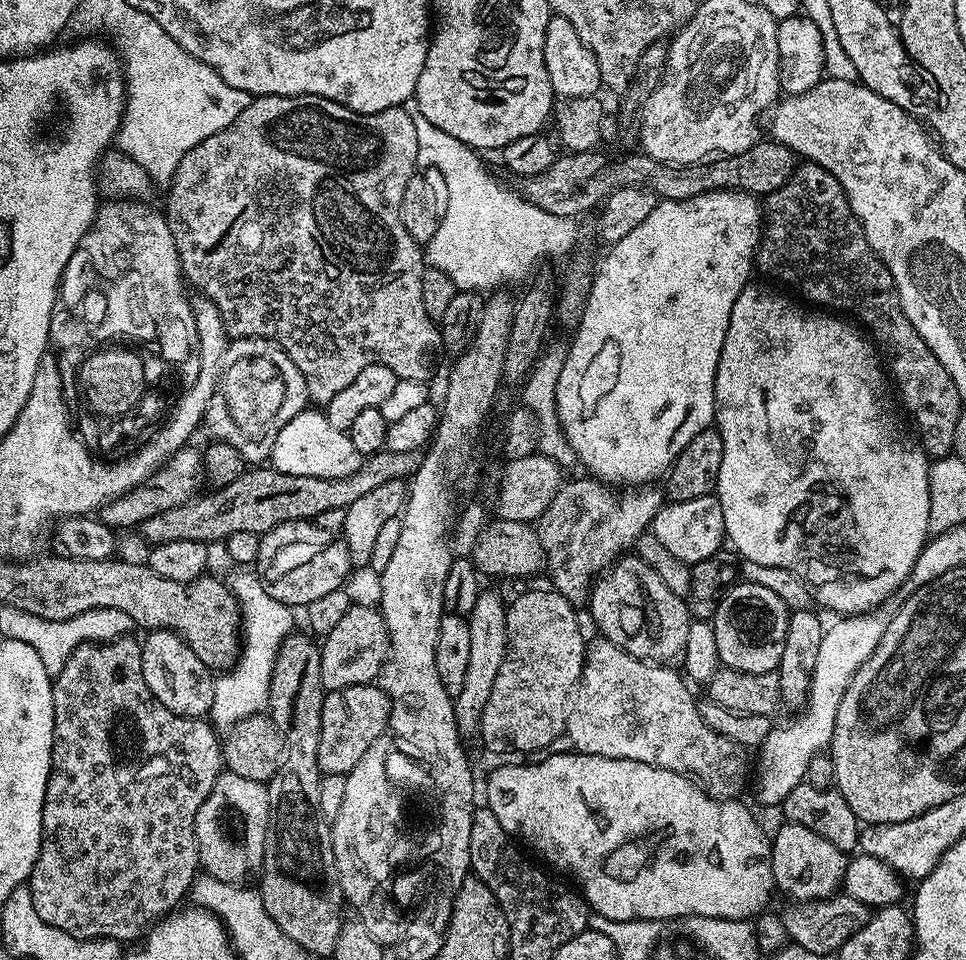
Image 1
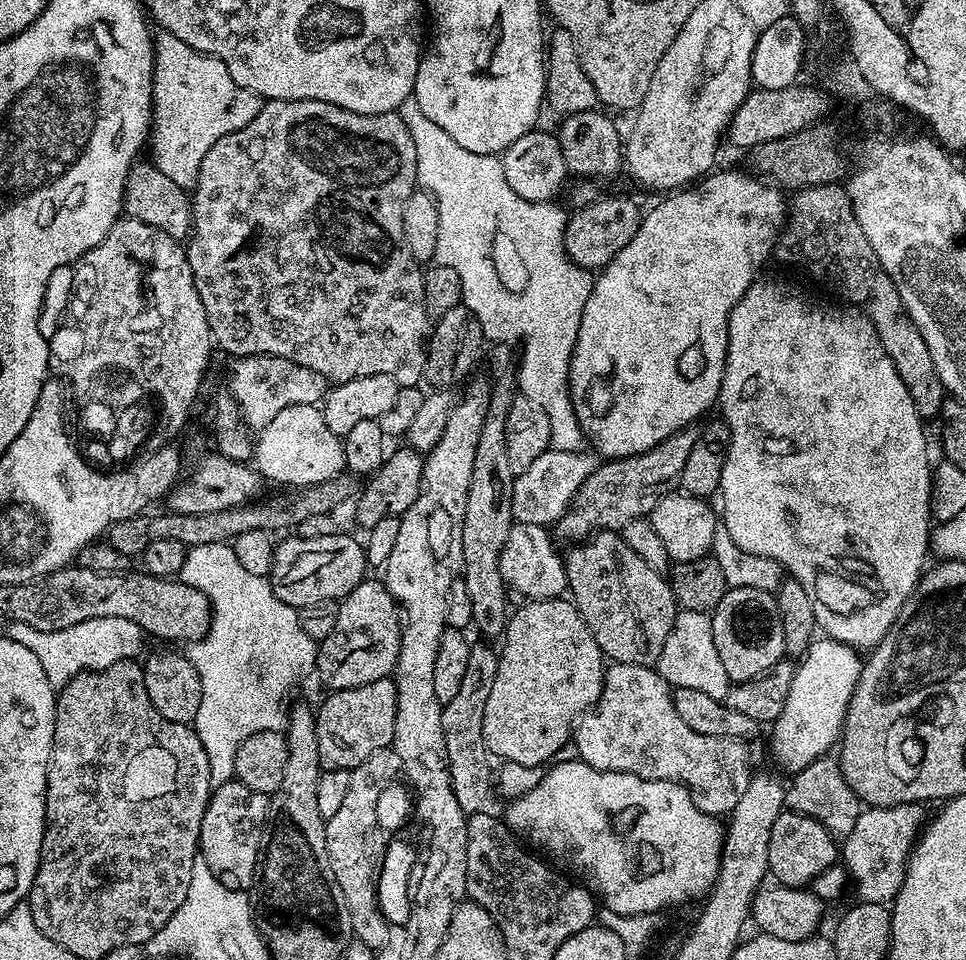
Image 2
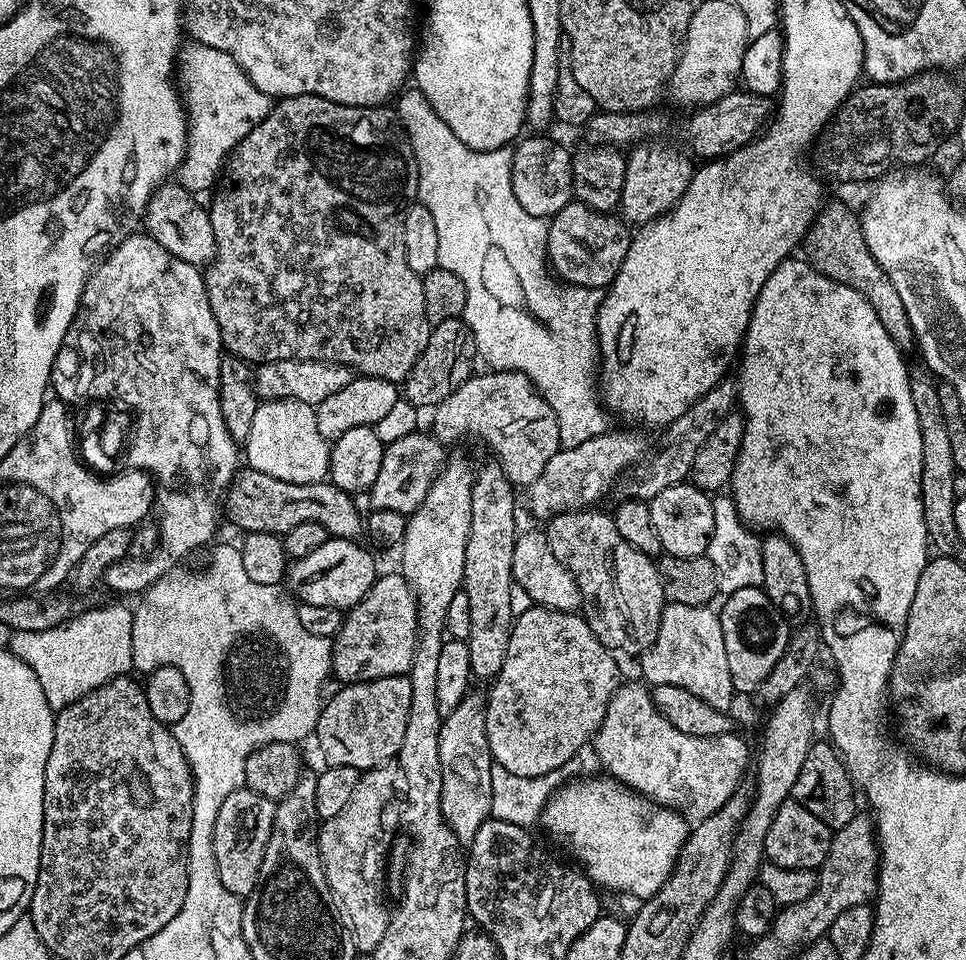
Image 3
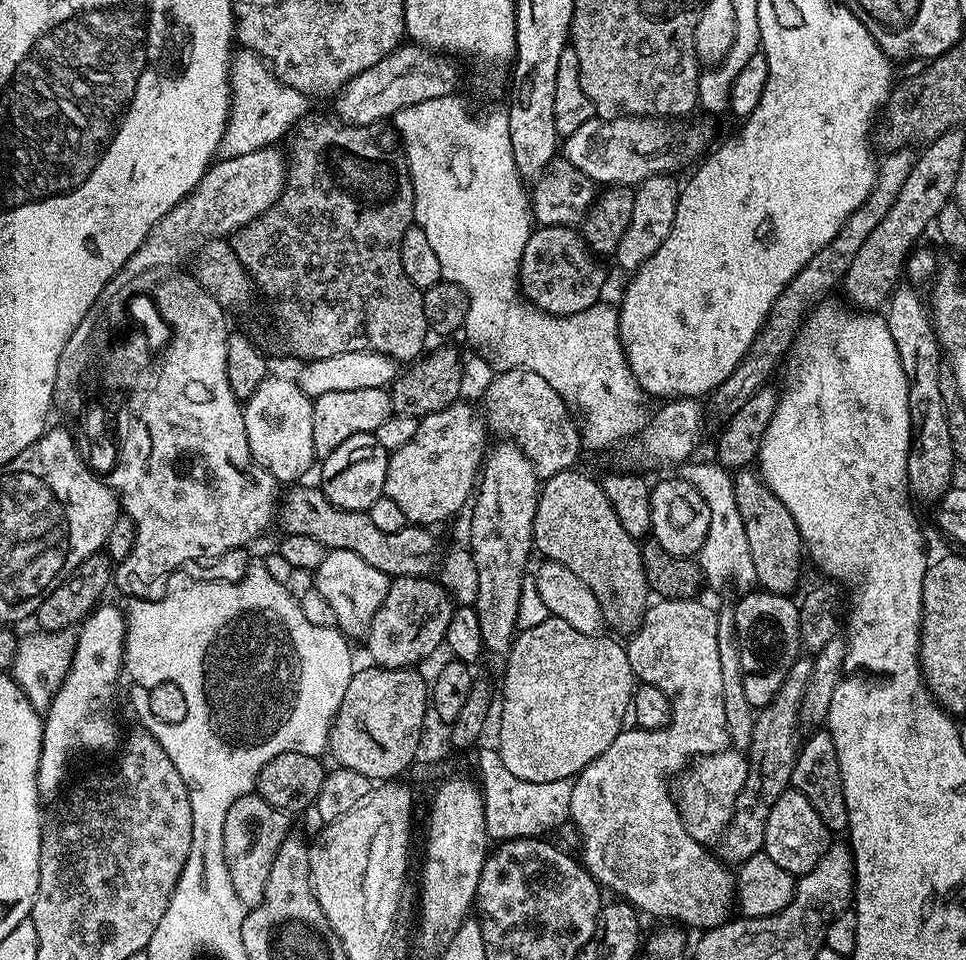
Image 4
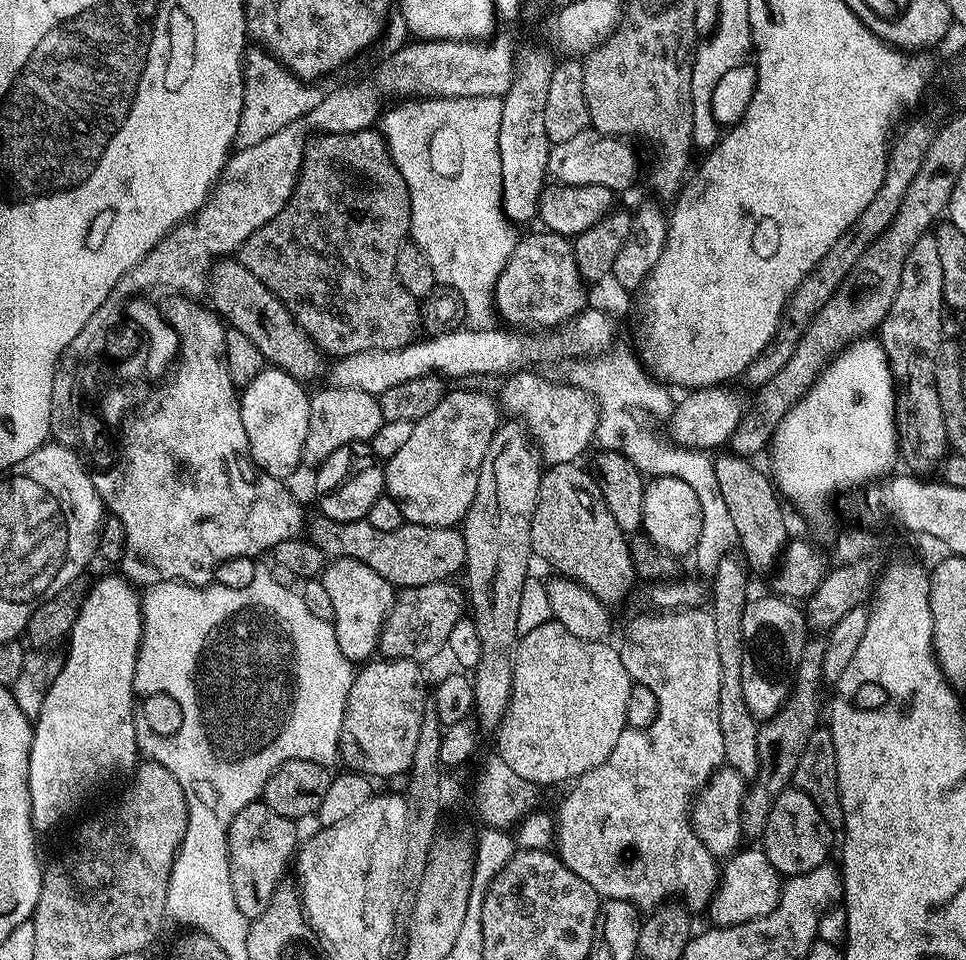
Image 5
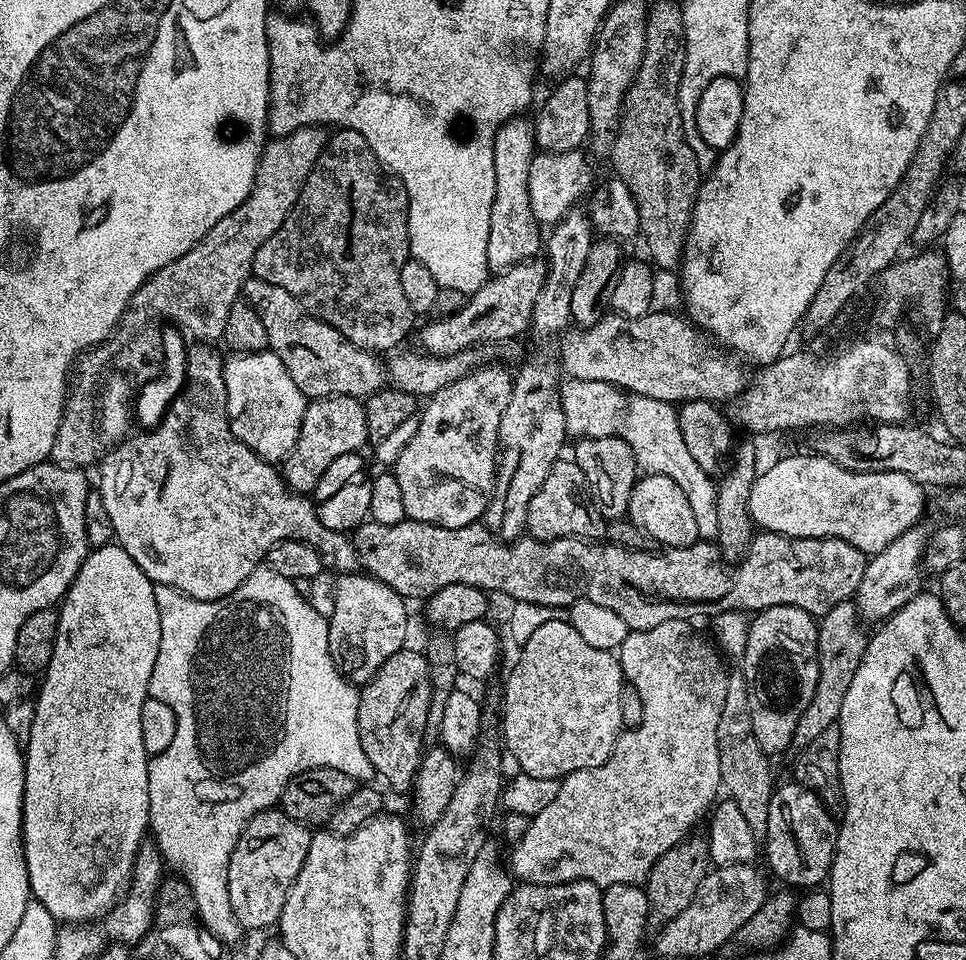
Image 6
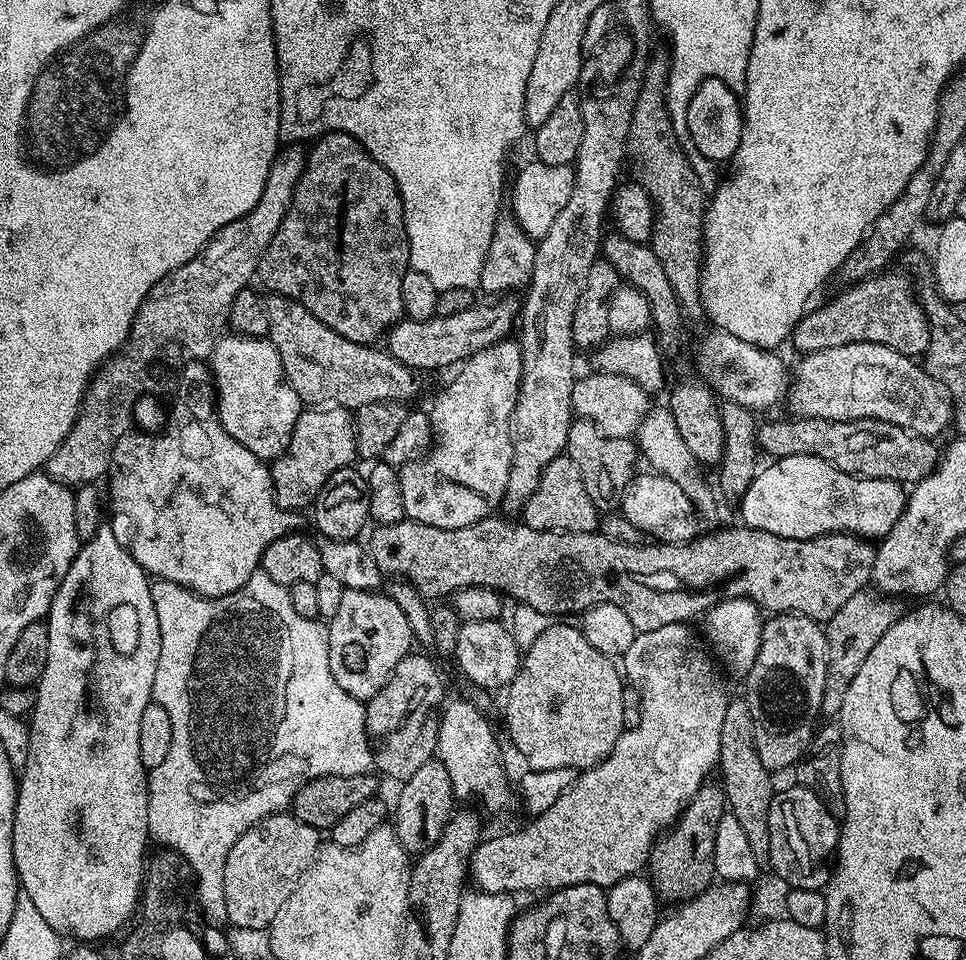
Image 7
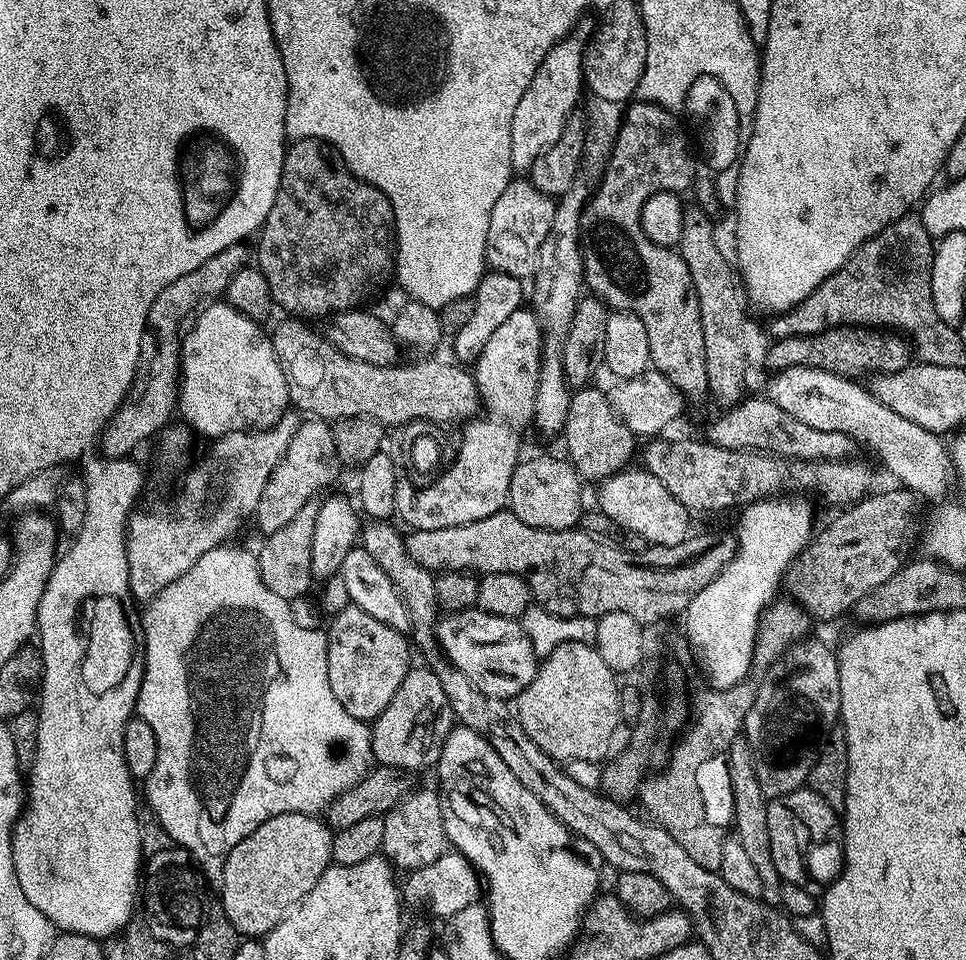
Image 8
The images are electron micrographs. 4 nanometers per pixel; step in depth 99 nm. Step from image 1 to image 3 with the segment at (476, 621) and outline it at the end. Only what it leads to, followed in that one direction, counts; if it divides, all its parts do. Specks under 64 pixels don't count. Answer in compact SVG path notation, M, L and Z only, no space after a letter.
M469 691L468 697L440 721L438 758L442 766L442 814L461 845L472 843L478 826L491 817L492 751L486 738L488 698L483 691Z

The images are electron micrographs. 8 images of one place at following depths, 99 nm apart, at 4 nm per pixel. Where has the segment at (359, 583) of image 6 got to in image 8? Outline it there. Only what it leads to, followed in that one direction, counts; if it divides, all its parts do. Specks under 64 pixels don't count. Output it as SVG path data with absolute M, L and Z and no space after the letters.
M355 606L331 617L330 623L332 625L326 628L330 690L334 690L334 698L342 702L342 710L346 710L346 714L371 722L386 710L386 706L390 706L394 690L402 686L402 678L406 678L413 663L414 652L409 637L401 629L391 628Z

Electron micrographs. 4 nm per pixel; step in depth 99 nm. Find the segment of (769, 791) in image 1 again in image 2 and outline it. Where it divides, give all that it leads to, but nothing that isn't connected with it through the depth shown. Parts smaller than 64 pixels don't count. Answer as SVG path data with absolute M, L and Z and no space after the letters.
M827 638L813 640L795 665L786 704L770 728L772 754L788 774L800 772L810 766L810 762L827 757L831 753L828 751L837 747L861 667L862 656L857 649Z

